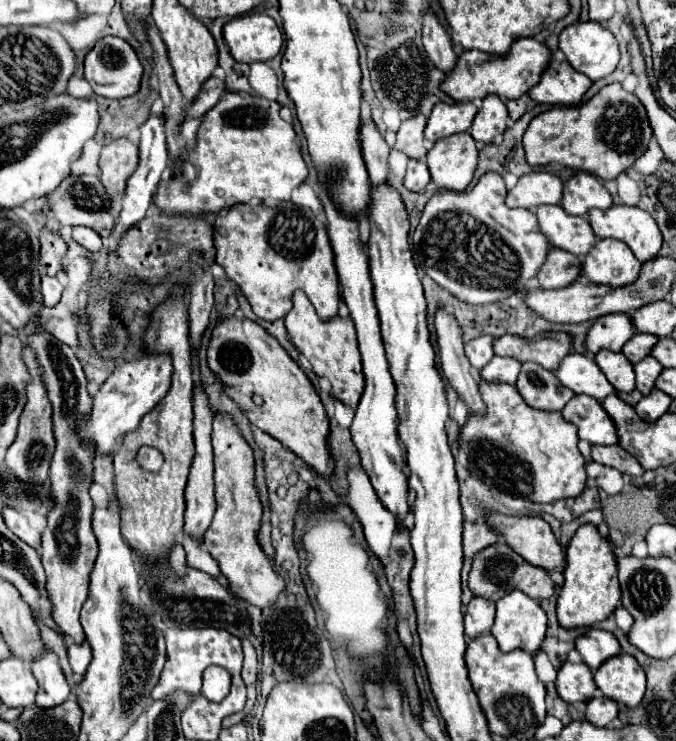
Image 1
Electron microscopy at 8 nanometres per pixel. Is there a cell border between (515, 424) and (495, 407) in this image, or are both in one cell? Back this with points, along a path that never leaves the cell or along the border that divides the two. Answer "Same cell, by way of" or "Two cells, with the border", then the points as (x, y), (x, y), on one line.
Same cell, by way of (518, 419)

